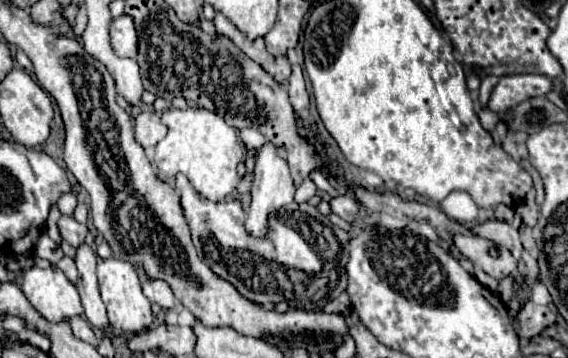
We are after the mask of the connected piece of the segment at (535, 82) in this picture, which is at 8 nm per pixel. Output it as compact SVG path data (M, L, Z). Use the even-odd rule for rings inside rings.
M505 75L491 91L487 107L501 115L525 99L547 95L551 87L551 79L545 75Z

